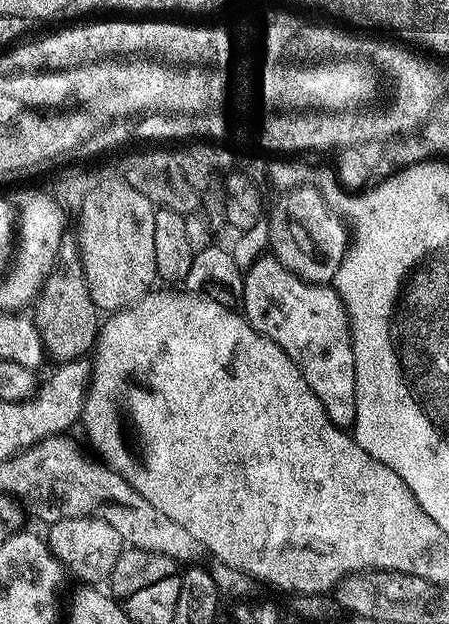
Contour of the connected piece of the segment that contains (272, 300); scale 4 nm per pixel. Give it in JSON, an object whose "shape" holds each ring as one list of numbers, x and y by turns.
{"shape":[[265,254,249,269,245,269,243,278,243,298,240,303,241,311,246,320,256,331,264,334,304,374,304,382,312,386,312,394,320,398,320,406,328,414,328,418,337,428,343,430,353,429,356,418,356,378,354,377,354,351,350,345,350,321,346,317,346,308,342,305,337,291,325,284,309,284,296,274,289,272,285,266,274,259,273,255]]}

